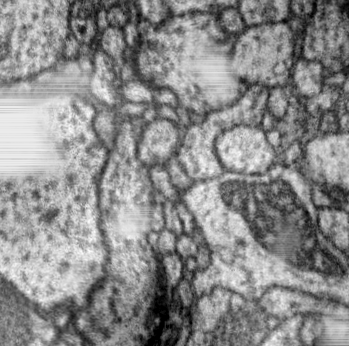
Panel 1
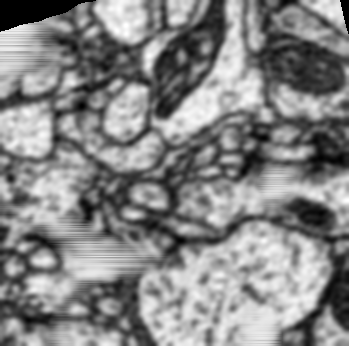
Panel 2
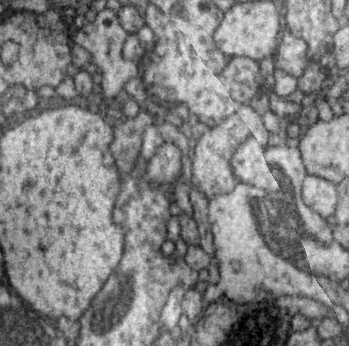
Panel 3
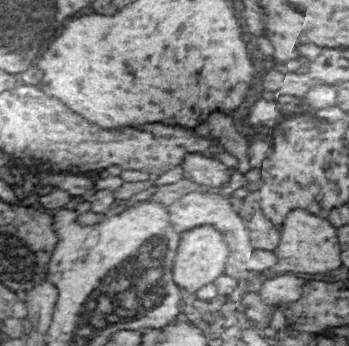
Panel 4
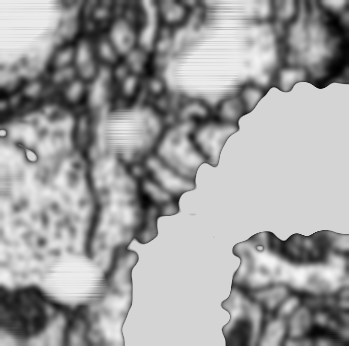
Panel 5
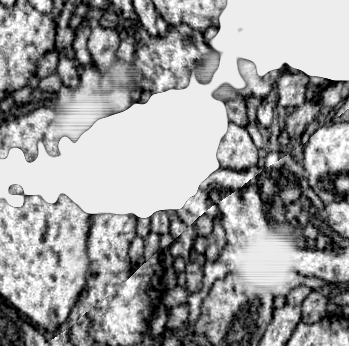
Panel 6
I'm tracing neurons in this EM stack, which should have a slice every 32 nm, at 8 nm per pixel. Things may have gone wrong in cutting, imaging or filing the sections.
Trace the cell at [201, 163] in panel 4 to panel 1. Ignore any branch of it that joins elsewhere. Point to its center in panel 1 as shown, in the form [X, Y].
[160, 140]

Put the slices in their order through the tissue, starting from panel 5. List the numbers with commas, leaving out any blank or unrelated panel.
5, 6, 1, 4, 2, 3

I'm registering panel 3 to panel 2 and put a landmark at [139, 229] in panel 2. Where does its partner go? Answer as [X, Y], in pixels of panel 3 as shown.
[137, 138]

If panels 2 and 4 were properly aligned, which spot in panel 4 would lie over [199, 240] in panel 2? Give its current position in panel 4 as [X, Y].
[169, 126]

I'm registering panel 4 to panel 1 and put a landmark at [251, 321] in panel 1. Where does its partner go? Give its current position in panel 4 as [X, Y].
[21, 272]

